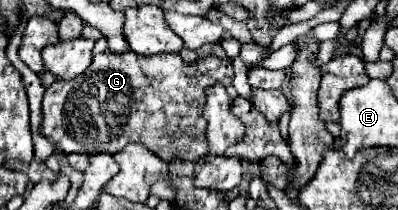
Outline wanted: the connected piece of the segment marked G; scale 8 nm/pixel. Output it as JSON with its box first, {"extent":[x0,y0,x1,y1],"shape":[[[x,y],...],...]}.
{"extent":[38,54,232,164],"shape":[[[94,54],[88,72],[76,76],[76,80],[56,80],[46,88],[38,130],[66,154],[116,154],[128,142],[140,142],[168,164],[176,160],[196,162],[208,154],[206,120],[202,116],[204,88],[216,82],[230,86],[232,78],[232,62],[218,56],[186,64],[178,54]]]}

